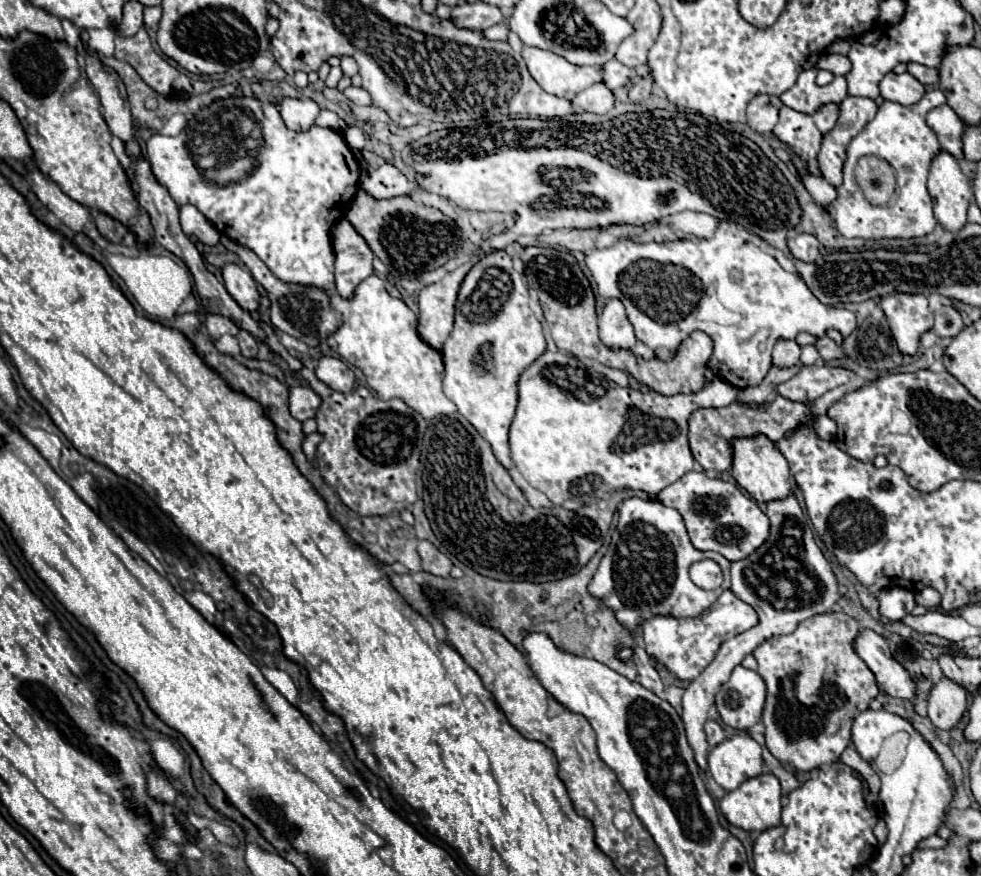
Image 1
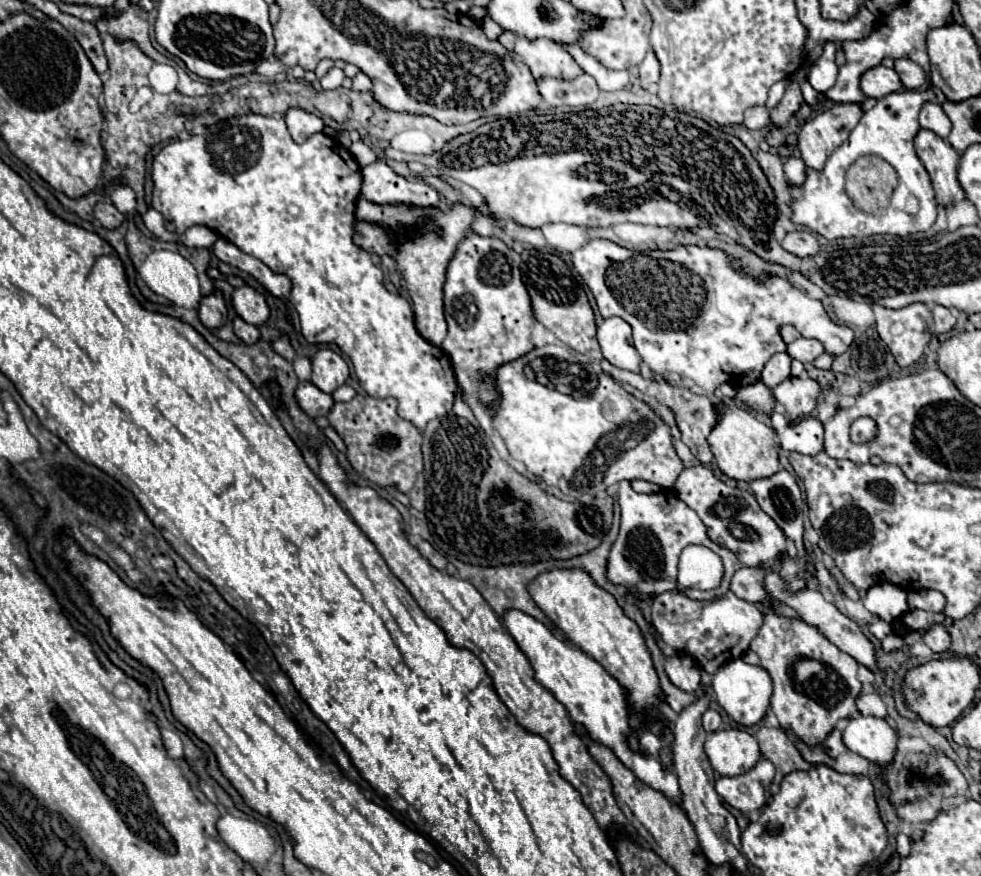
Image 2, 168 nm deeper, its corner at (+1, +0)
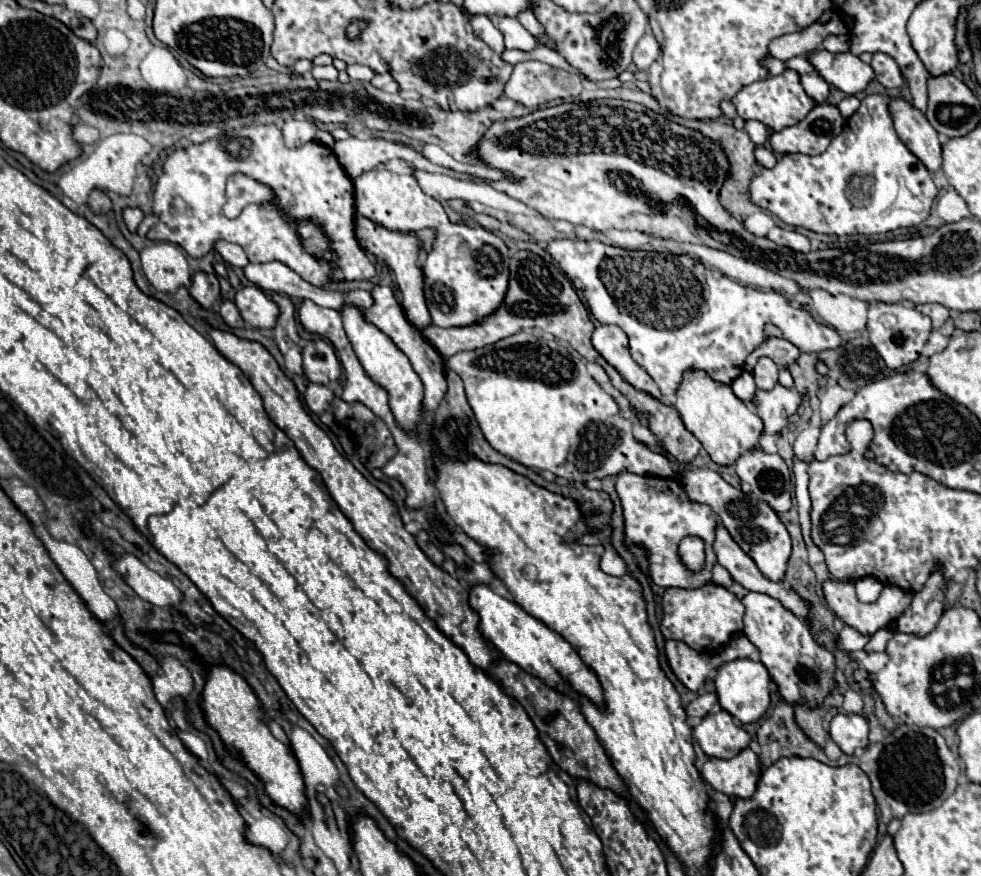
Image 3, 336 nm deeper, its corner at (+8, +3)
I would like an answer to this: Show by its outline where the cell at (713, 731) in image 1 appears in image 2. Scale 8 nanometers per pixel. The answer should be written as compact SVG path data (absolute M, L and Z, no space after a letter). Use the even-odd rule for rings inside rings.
M708 709L708 711L702 715L702 725L704 725L704 729L706 729L708 733L716 731L716 729L720 727L720 723L722 723L722 717L720 717L720 713L714 711L714 709Z

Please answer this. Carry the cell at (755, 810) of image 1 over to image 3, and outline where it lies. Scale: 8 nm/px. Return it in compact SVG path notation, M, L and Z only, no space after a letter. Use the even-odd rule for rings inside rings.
M745 748L731 760L709 758L701 768L701 776L713 790L723 792L729 798L751 798L761 778L761 766L757 754L751 748Z

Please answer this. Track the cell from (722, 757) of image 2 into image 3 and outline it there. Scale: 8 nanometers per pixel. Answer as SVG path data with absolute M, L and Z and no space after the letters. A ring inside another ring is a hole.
M729 712L707 714L701 724L695 726L693 738L709 758L729 760L735 758L743 748L749 746L749 734L733 722Z

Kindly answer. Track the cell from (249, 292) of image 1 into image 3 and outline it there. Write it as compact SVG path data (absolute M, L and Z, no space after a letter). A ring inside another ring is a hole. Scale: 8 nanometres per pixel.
M245 286L235 294L235 306L239 308L243 320L249 326L267 328L271 330L277 322L279 308L273 300L269 300L261 288L257 286Z

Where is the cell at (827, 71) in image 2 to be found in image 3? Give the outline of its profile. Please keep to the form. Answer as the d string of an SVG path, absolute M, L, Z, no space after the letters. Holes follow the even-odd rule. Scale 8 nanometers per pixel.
M795 56L795 58L787 60L785 64L787 64L791 70L799 72L799 74L815 74L815 72L817 72L817 70L815 70L815 66L811 64L811 60L809 60L809 58L805 58L805 56Z

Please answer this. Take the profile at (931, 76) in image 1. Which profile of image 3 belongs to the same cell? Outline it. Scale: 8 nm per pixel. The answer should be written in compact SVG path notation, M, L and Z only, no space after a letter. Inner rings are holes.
M873 54L871 66L875 70L875 78L887 88L899 88L905 84L905 76L901 74L901 68L897 66L897 62L889 56L889 54Z

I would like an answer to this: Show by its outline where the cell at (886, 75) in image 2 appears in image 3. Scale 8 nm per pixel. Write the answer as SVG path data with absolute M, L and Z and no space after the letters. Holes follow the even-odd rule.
M821 50L811 54L809 60L825 82L851 96L863 92L869 86L869 82L875 78L873 68L865 64L859 56L853 56L849 52L831 54L827 50Z

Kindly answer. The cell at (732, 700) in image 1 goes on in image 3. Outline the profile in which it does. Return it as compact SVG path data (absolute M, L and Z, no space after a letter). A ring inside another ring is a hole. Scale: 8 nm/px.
M747 658L721 664L717 668L717 676L715 676L715 690L717 690L717 698L719 698L721 708L727 710L741 724L757 722L765 714L765 710L769 708L769 702L771 702L767 668L761 662L753 662Z

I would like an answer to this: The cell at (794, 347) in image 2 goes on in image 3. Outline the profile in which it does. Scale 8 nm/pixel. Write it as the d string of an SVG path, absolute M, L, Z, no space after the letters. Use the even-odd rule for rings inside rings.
M767 338L755 352L751 352L747 356L747 368L745 370L751 372L757 358L761 358L761 356L769 356L777 366L789 366L799 358L799 354L801 354L801 350L795 344L791 344L789 340L785 340L785 338Z

